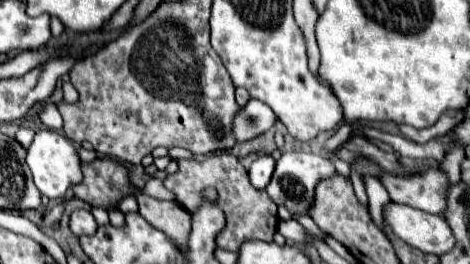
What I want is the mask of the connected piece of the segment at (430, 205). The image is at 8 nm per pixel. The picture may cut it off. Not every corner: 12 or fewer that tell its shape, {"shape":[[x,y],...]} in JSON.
{"shape":[[440,167],[378,177],[394,203],[444,215],[450,181]]}

